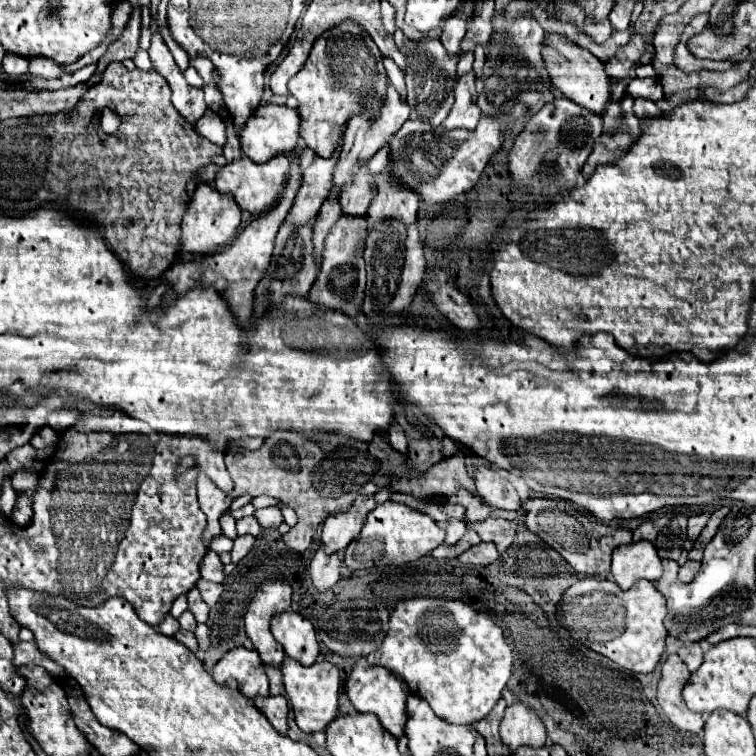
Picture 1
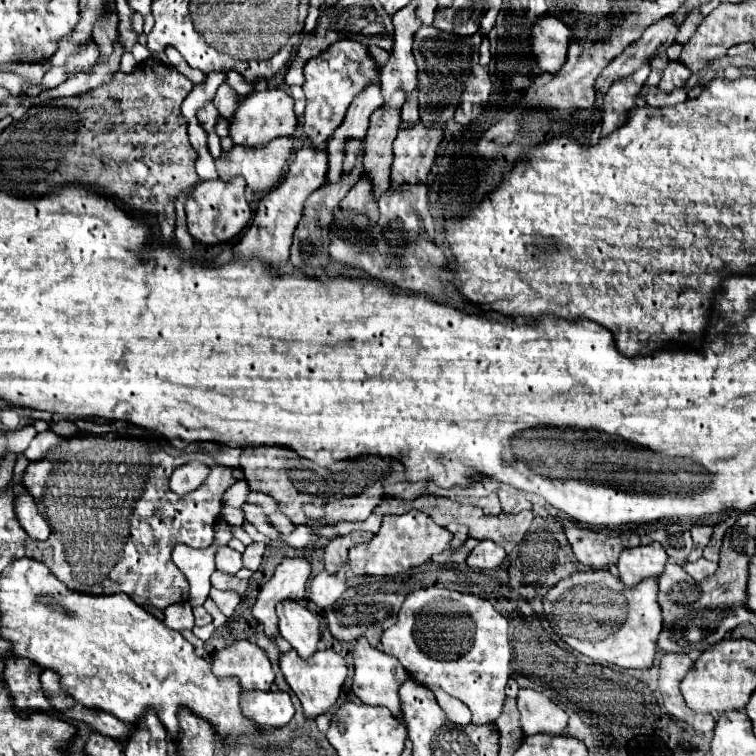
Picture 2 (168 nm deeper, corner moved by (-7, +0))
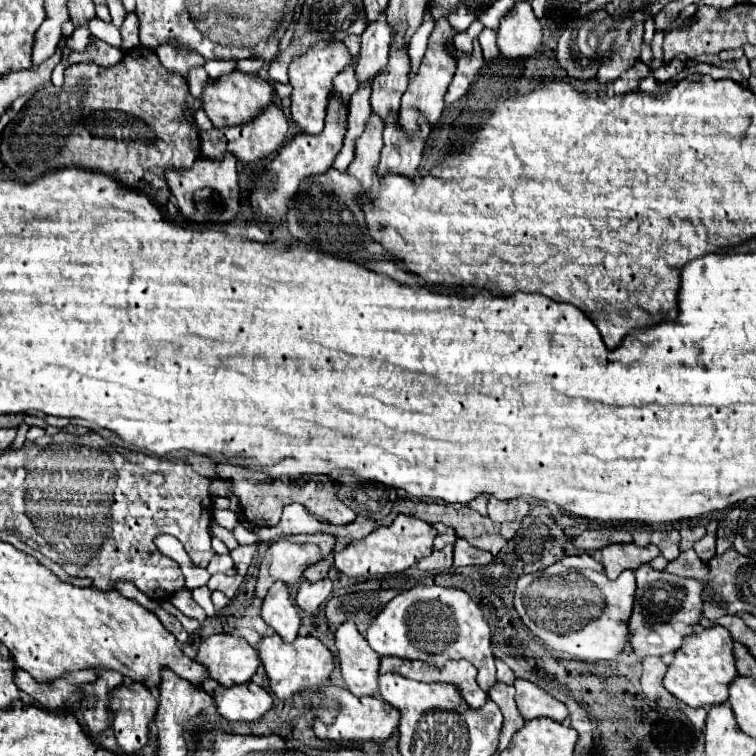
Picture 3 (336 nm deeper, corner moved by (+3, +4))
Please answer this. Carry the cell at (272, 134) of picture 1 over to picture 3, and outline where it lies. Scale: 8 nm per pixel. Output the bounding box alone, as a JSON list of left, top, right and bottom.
[204,71,276,127]

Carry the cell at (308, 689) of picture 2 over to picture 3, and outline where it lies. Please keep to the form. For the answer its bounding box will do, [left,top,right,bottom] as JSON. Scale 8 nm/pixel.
[258,635,334,699]

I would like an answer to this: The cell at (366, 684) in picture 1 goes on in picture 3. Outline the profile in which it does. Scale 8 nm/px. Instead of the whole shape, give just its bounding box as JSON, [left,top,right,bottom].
[336,621,380,695]

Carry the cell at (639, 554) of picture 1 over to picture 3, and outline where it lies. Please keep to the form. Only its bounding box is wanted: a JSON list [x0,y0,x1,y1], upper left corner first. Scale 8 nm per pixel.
[602,543,660,579]

